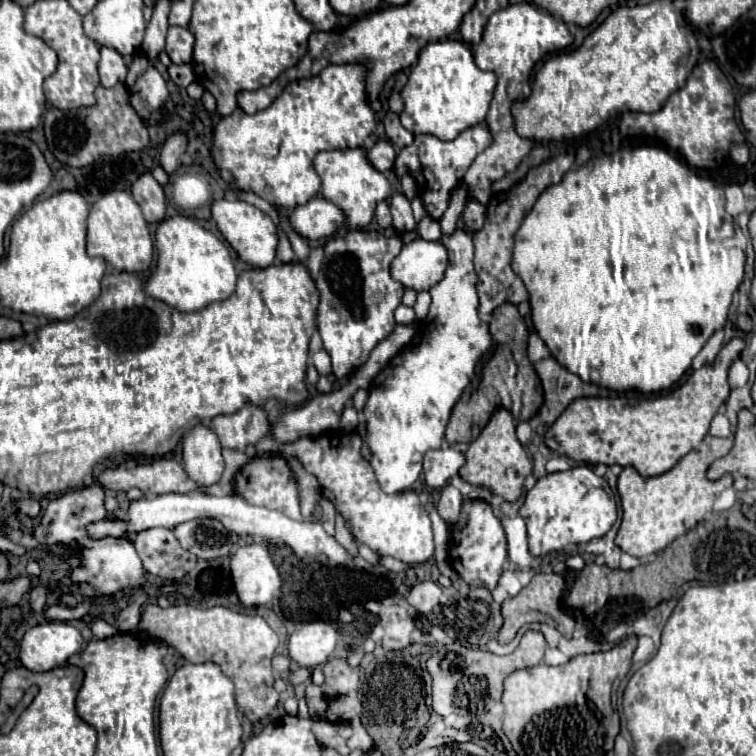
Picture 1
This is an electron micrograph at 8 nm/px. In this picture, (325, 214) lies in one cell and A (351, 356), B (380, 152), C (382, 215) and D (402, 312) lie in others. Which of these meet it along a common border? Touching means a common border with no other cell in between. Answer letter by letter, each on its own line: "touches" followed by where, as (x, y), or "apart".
A: touches (333, 234)
B: apart
C: apart
D: apart

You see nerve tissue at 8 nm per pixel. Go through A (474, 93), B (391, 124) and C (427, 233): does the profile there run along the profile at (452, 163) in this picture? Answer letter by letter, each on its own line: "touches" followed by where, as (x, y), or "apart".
A: touches (450, 139)
B: touches (409, 144)
C: touches (432, 217)

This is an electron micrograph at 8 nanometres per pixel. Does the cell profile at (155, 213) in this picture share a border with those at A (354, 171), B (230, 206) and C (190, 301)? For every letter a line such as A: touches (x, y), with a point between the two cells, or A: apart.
A: apart
B: apart
C: touches (162, 220)

